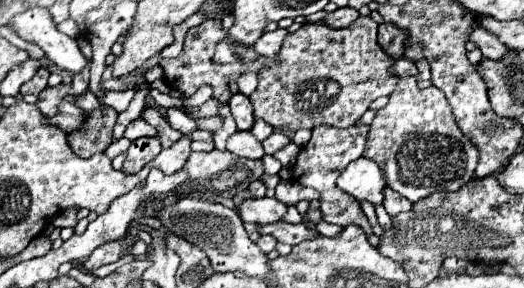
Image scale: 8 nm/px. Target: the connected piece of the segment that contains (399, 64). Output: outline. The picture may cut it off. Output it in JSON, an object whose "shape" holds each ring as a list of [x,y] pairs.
{"shape":[[[400,58],[400,60],[396,60],[394,66],[392,66],[392,74],[398,76],[398,78],[404,78],[404,76],[416,76],[416,74],[418,74],[416,62],[406,60],[406,58]]]}

